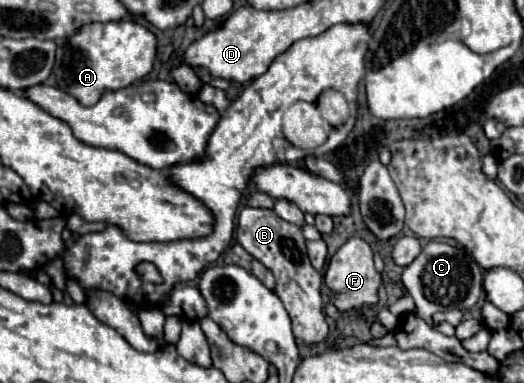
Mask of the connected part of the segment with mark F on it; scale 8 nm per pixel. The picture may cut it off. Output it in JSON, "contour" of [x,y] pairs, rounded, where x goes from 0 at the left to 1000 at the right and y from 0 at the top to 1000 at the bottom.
{"contour":[[[670,619],[666,629],[658,629],[632,671],[620,718],[624,718],[624,734],[620,734],[624,749],[643,775],[639,802],[647,812],[689,807],[693,796],[719,791],[719,755],[727,749],[727,713],[712,692],[712,655],[708,655],[700,629],[693,629],[685,619]]]}

